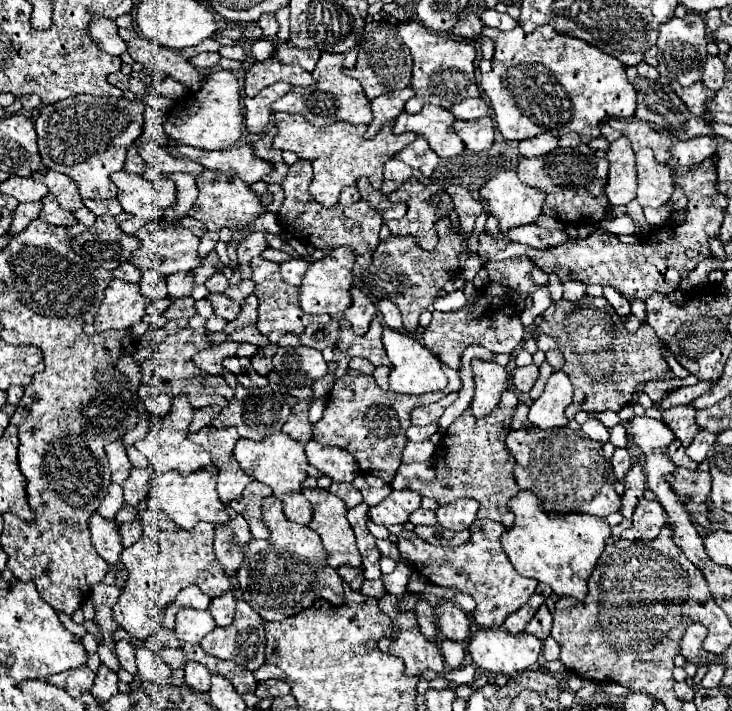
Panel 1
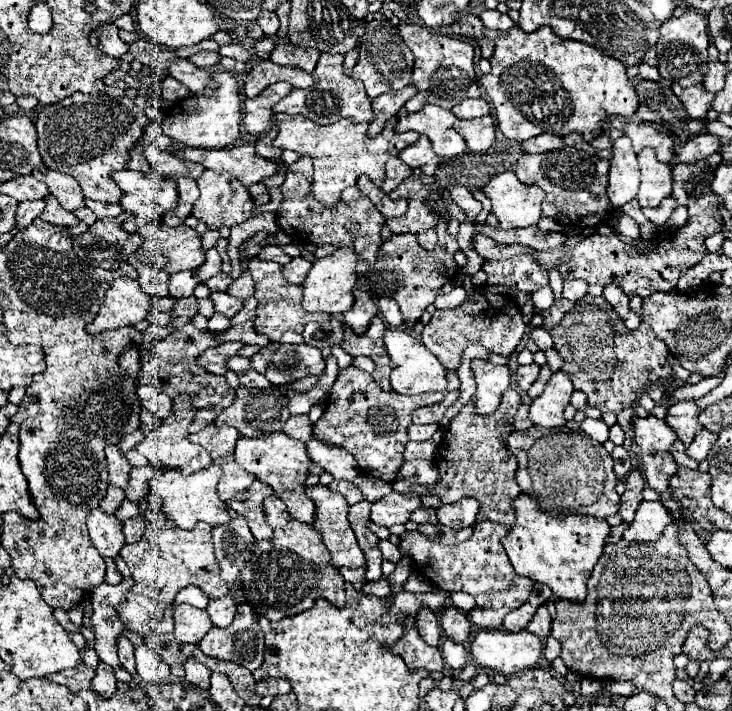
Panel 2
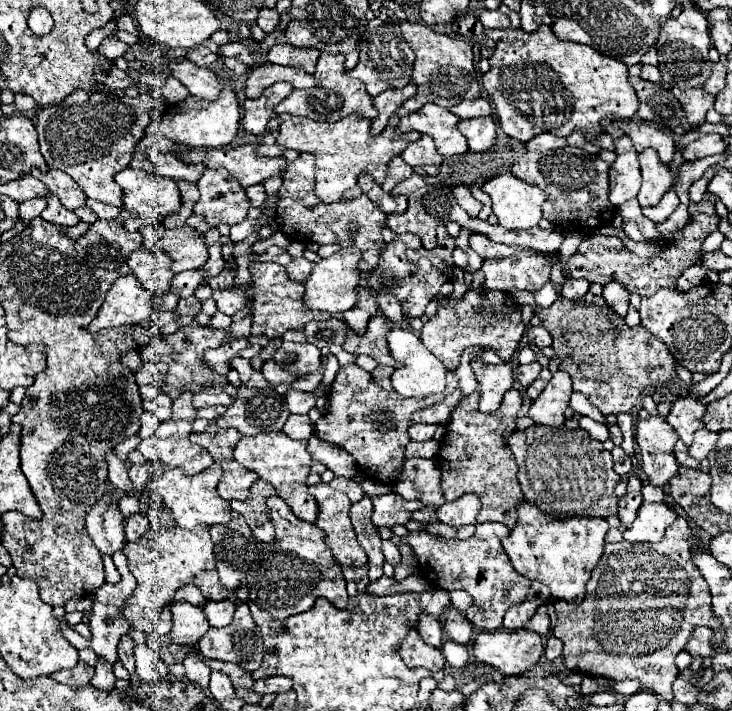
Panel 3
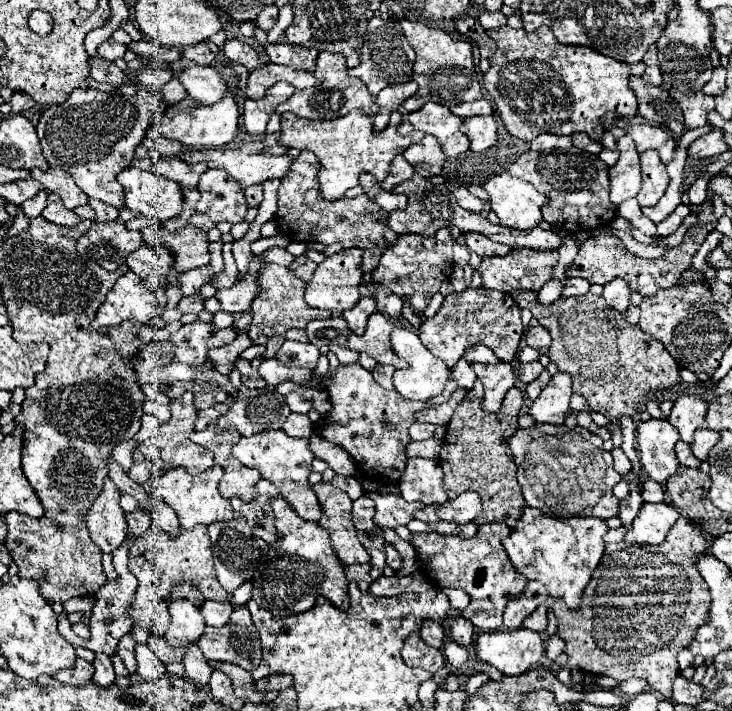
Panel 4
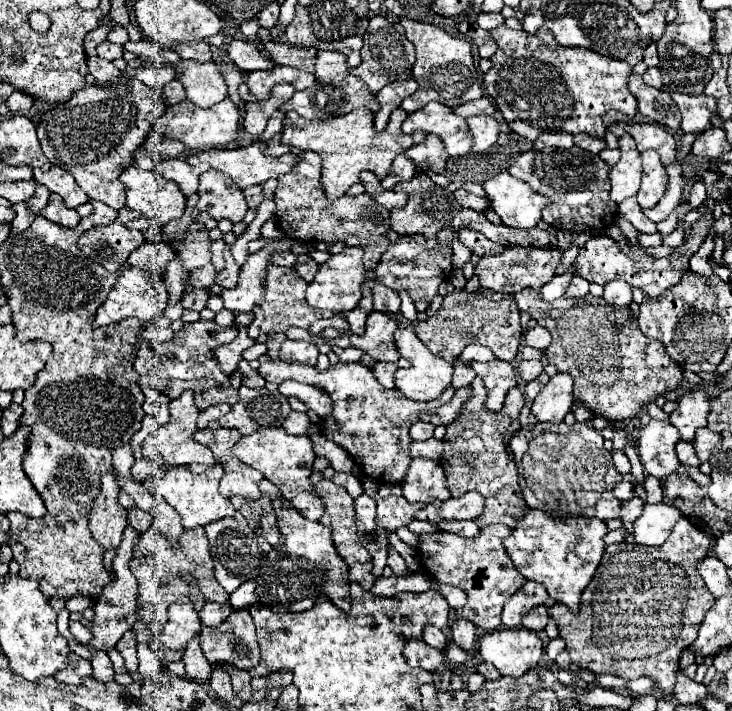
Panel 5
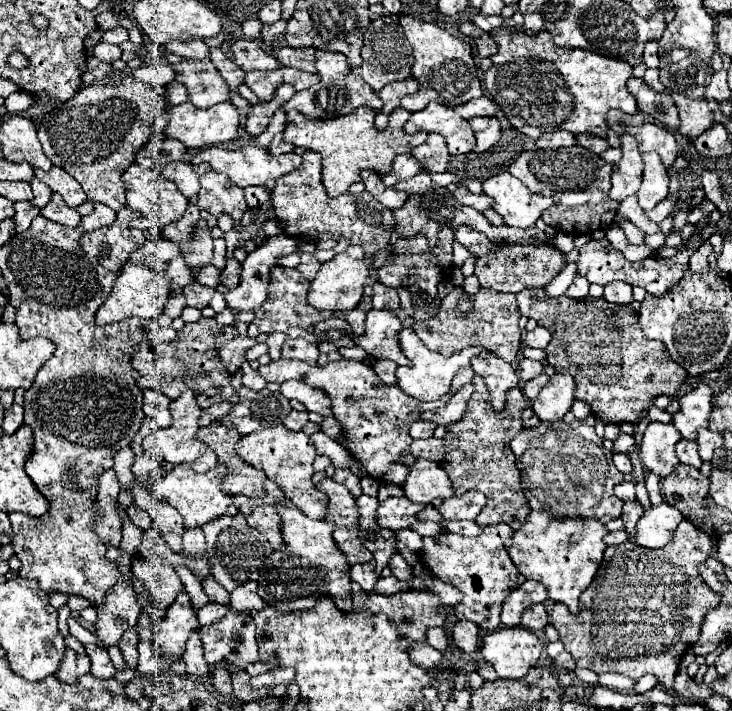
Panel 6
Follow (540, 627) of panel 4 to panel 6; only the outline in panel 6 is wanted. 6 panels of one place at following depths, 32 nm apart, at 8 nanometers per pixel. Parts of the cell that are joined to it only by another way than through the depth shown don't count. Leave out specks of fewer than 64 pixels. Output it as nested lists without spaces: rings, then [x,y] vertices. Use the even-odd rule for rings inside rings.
[[[536,604],[536,606],[528,608],[528,612],[524,612],[524,616],[522,616],[522,626],[532,632],[544,630],[546,624],[548,624],[548,612],[546,612],[544,604]]]

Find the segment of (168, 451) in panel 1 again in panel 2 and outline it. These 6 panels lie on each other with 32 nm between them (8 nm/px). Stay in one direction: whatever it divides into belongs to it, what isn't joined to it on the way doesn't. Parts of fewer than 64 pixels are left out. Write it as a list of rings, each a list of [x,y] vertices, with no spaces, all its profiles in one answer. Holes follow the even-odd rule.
[[[180,394],[172,400],[172,412],[166,420],[156,420],[156,428],[142,440],[136,444],[136,450],[140,454],[144,454],[148,458],[148,462],[158,468],[158,470],[168,470],[168,468],[178,468],[184,476],[198,472],[202,468],[208,468],[212,464],[212,458],[208,456],[208,452],[204,448],[200,448],[198,444],[192,444],[188,440],[188,428],[194,420],[194,408],[190,404],[190,396],[188,394]]]

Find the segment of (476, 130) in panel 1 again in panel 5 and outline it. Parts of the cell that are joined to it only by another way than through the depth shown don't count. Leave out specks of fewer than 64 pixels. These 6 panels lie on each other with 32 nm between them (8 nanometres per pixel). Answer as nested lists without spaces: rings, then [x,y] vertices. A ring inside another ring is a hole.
[[[472,116],[466,120],[468,130],[472,134],[472,150],[484,152],[498,140],[498,122],[492,116]]]

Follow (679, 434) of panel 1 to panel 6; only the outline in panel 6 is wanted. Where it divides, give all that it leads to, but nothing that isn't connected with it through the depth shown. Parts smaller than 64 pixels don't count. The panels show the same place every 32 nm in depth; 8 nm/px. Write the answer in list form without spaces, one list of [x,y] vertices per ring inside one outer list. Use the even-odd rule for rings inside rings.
[[[700,384],[692,392],[680,398],[680,410],[672,416],[672,424],[680,430],[682,438],[696,440],[696,430],[708,426],[708,416],[712,412],[712,390]]]

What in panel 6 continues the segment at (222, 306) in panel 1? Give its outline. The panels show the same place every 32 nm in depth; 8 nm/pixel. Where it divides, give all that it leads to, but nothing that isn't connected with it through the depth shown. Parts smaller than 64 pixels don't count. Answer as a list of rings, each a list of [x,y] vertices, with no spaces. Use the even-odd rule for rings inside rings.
[[[290,236],[268,238],[264,246],[250,252],[242,262],[240,284],[234,290],[224,294],[226,306],[232,310],[254,310],[256,304],[262,304],[268,292],[268,270],[278,264],[278,258],[288,256],[298,250],[296,240]]]

